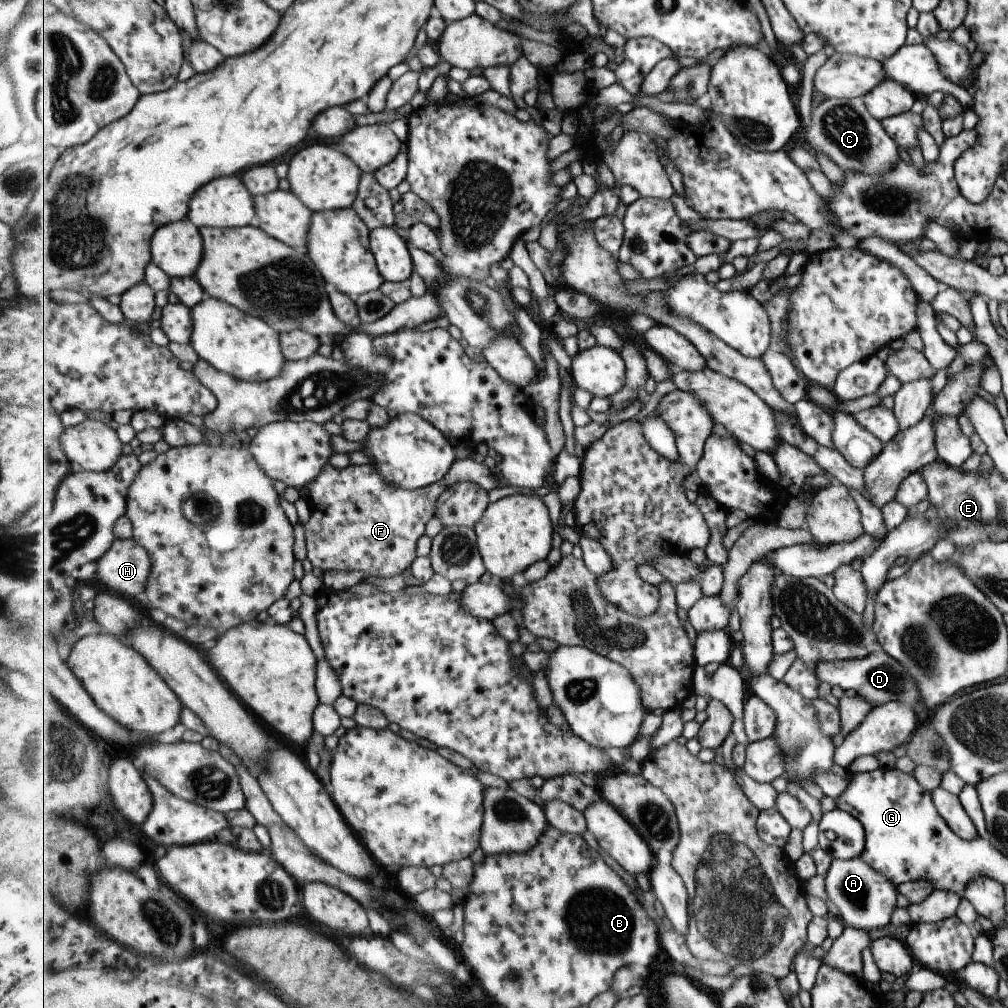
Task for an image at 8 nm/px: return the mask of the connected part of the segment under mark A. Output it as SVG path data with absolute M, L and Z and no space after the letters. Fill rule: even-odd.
M859 857L850 859L830 859L827 874L822 876L825 894L831 904L839 910L837 919L843 927L859 930L877 930L889 923L889 916L895 905L897 890L880 872L869 868Z

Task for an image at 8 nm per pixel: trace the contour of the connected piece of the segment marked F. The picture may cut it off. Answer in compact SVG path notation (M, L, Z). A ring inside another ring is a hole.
M475 459L456 460L443 480L417 490L389 484L371 463L343 469L328 464L307 486L311 511L305 525L307 566L322 571L357 570L386 579L398 577L410 570L417 558L417 542L425 534L427 522L435 517L441 494L463 481L477 483L486 491L503 486L486 463Z

